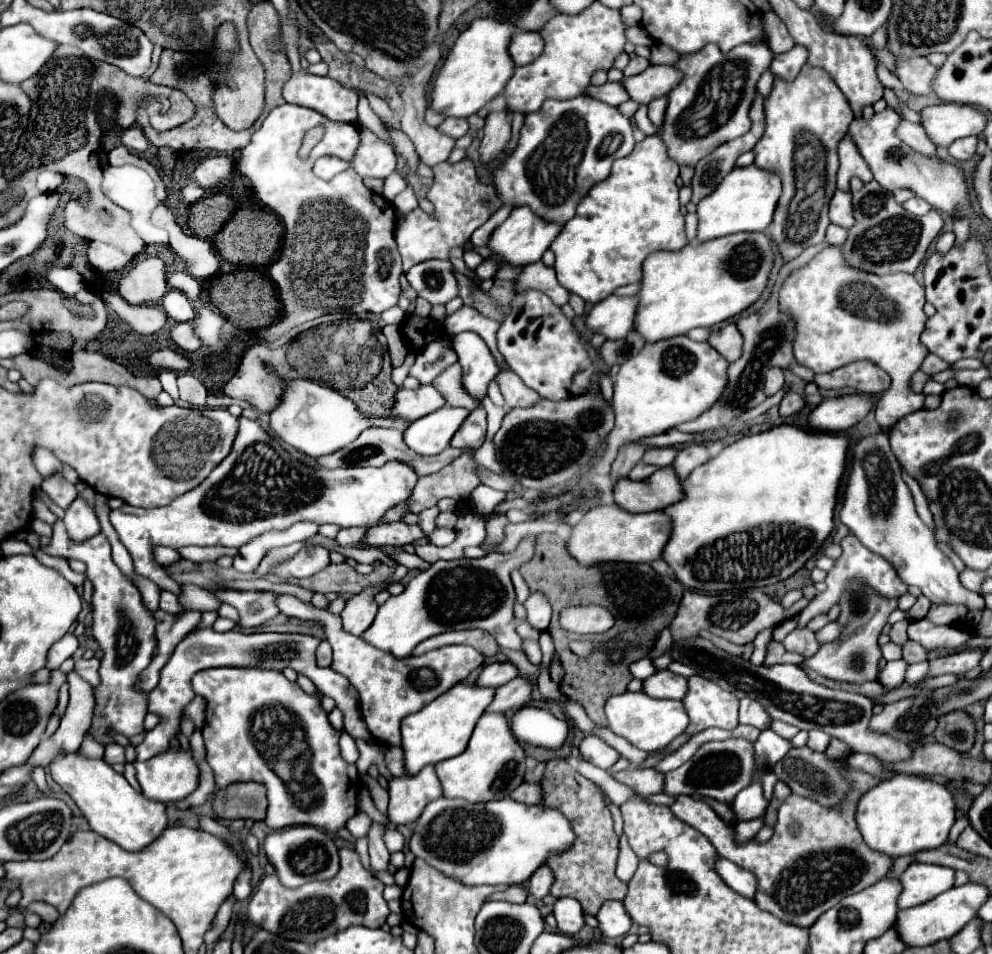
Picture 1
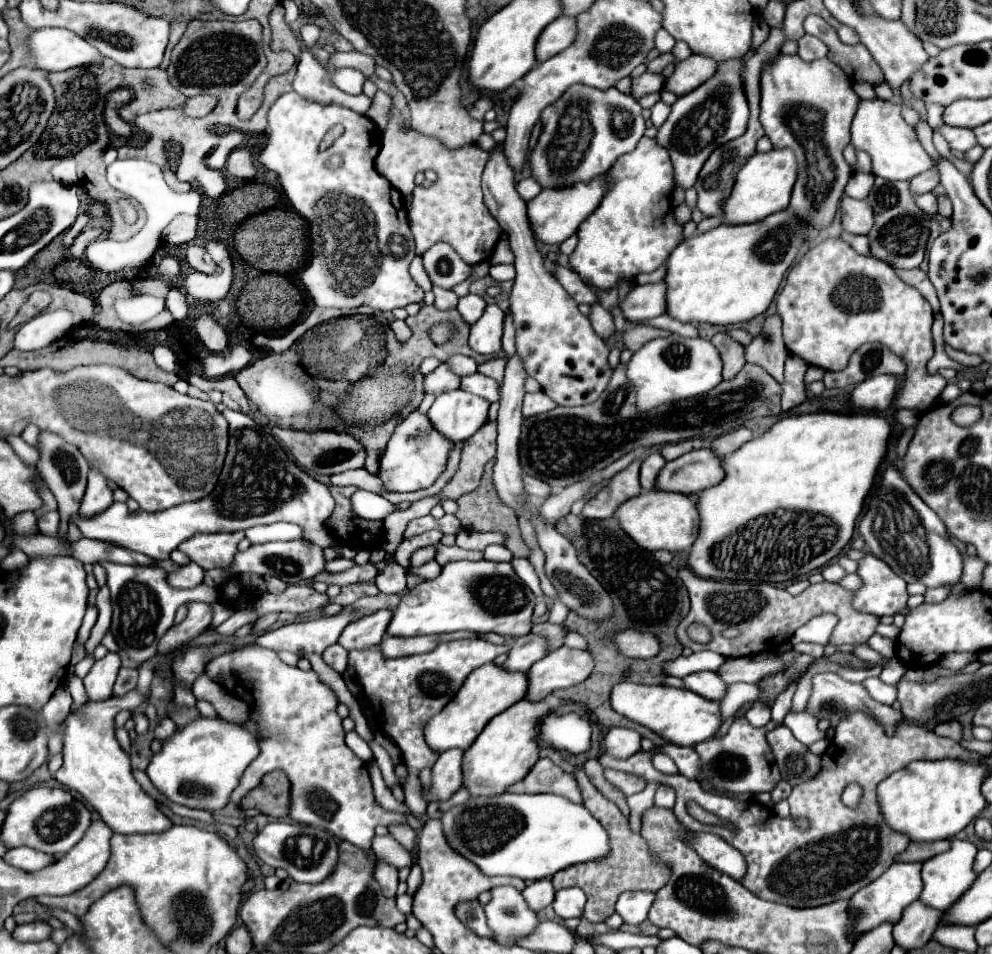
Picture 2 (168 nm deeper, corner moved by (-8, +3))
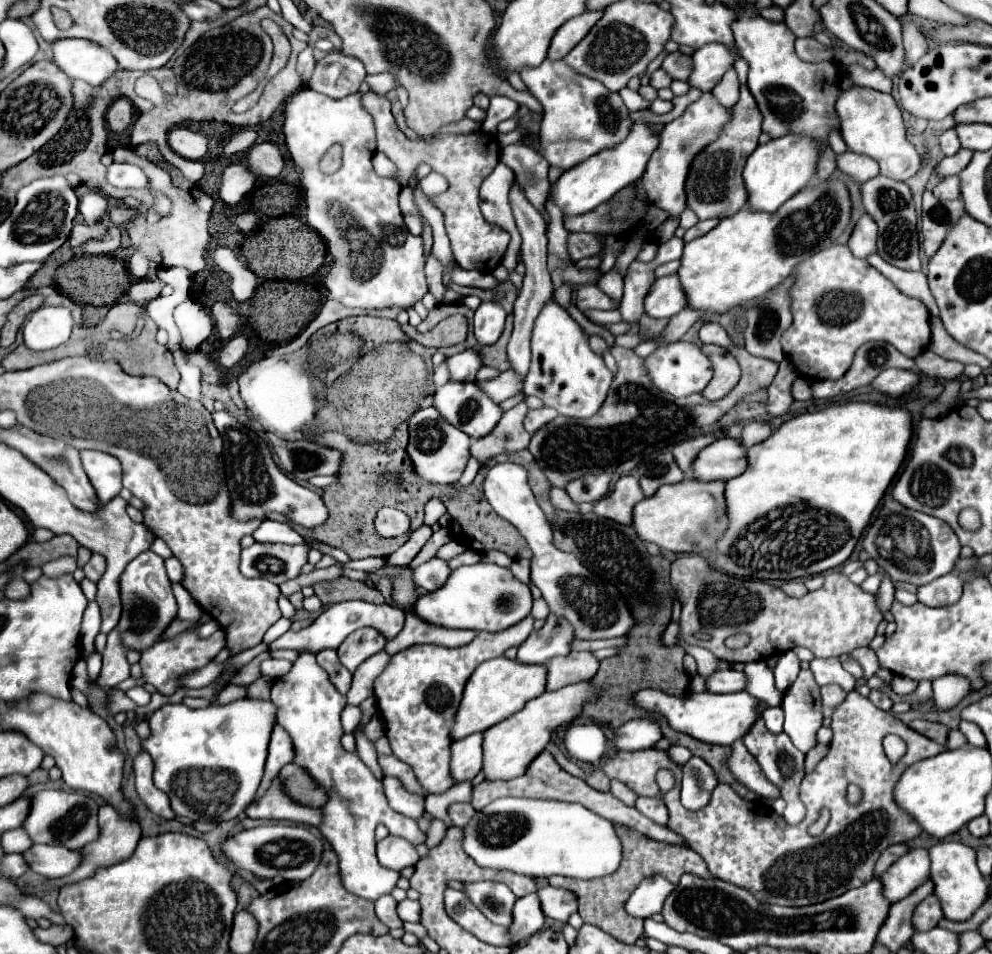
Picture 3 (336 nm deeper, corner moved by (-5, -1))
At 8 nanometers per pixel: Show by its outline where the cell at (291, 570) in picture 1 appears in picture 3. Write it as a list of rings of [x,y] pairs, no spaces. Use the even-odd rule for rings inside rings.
[[[255,542],[253,546],[245,548],[241,552],[241,574],[247,578],[265,578],[271,580],[273,584],[283,584],[287,580],[293,580],[301,574],[301,568],[307,564],[307,556],[309,556],[309,546],[303,544],[259,544]]]

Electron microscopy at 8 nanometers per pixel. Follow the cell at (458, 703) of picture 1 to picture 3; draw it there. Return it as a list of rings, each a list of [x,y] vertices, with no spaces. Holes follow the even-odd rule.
[[[505,656],[487,660],[479,664],[477,670],[471,674],[449,736],[451,740],[463,740],[469,734],[485,732],[487,728],[495,726],[497,722],[521,710],[529,700],[537,698],[543,692],[545,692],[545,668],[543,666],[517,664],[515,660],[507,660]]]

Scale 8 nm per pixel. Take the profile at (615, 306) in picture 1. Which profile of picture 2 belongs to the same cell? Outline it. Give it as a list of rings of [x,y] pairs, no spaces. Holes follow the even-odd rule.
[[[666,282],[636,286],[620,304],[624,318],[630,322],[650,320],[666,312]]]

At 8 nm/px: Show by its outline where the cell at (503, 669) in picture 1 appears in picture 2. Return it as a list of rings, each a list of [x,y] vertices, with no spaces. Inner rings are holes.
[[[526,634],[516,640],[514,648],[508,654],[504,664],[506,670],[528,670],[534,662],[542,660],[548,654],[548,640],[538,634]]]

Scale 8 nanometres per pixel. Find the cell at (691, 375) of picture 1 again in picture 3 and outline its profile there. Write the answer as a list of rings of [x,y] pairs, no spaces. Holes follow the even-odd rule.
[[[671,342],[671,344],[661,344],[651,356],[643,360],[647,376],[651,378],[653,386],[657,386],[661,392],[671,394],[675,398],[683,398],[695,392],[703,392],[703,388],[711,382],[713,378],[713,366],[711,360],[701,352],[697,344],[691,342]]]

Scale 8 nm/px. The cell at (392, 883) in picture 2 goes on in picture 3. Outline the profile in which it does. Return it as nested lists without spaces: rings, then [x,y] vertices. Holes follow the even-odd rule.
[[[391,894],[381,896],[381,900],[375,900],[377,918],[379,918],[385,926],[389,926],[389,928],[401,928],[401,926],[403,926],[403,922],[399,920],[395,908],[397,908],[397,902],[393,900]]]

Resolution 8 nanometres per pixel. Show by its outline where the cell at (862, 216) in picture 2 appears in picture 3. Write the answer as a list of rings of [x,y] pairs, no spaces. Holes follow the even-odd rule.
[[[867,212],[857,220],[851,238],[847,242],[849,250],[857,256],[857,258],[865,258],[869,254],[875,252],[875,242],[877,242],[877,224],[875,220],[871,220],[871,216],[867,216]]]

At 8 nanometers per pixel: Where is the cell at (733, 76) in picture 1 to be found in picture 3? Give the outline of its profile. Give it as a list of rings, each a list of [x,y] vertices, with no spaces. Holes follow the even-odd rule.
[[[703,92],[699,100],[691,102],[687,110],[675,118],[673,122],[665,124],[663,130],[659,132],[659,144],[655,152],[649,158],[647,170],[643,174],[643,186],[647,190],[649,202],[663,208],[669,212],[669,216],[679,216],[685,210],[685,182],[687,182],[687,172],[699,152],[707,148],[707,144],[715,142],[719,132],[723,132],[727,120],[731,120],[731,108],[725,108],[719,104],[719,100],[711,92]]]

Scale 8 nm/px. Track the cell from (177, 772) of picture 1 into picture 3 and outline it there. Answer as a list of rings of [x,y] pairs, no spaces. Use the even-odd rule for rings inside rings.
[[[251,698],[235,700],[227,706],[209,706],[201,710],[191,710],[185,704],[165,704],[159,710],[155,710],[149,718],[151,736],[141,744],[151,754],[155,764],[153,782],[159,790],[163,790],[169,796],[173,812],[191,820],[211,822],[241,816],[243,810],[253,802],[253,796],[261,782],[273,722],[275,706],[271,702]]]

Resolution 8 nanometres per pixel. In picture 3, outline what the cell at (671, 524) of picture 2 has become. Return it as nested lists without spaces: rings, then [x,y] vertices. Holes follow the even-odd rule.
[[[683,480],[679,484],[663,486],[655,496],[643,498],[633,508],[633,522],[637,536],[643,542],[653,542],[661,550],[669,552],[691,552],[701,554],[711,550],[717,538],[727,528],[725,518],[725,502],[723,502],[723,486],[725,482],[697,482],[697,480]]]

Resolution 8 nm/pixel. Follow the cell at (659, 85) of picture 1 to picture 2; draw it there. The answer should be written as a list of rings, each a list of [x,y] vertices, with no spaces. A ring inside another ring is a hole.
[[[692,54],[690,58],[676,64],[676,70],[670,78],[666,78],[666,88],[674,94],[682,96],[686,92],[692,92],[698,88],[698,84],[704,84],[710,80],[716,72],[718,62],[704,54]]]

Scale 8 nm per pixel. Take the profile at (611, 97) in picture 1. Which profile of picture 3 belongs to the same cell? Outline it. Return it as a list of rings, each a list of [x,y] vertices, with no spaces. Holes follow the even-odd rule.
[[[655,70],[653,76],[649,78],[649,84],[651,84],[655,90],[659,90],[659,88],[667,88],[667,86],[671,84],[671,76],[665,74],[663,70]]]

